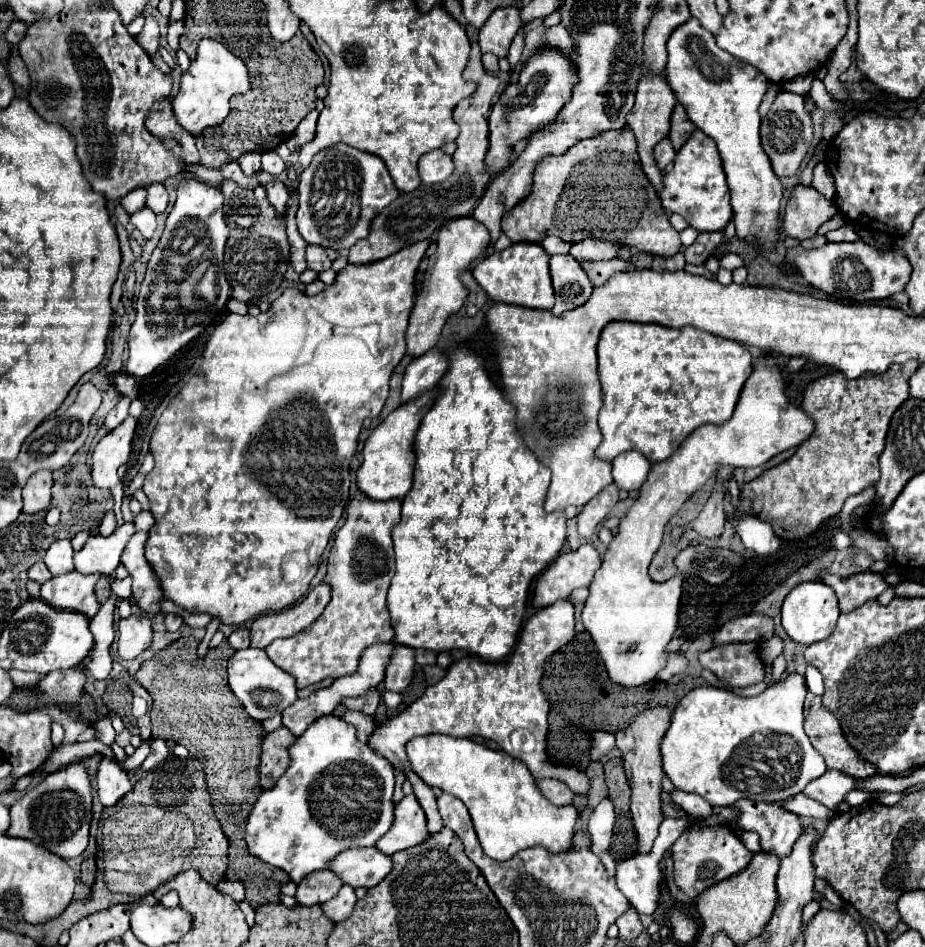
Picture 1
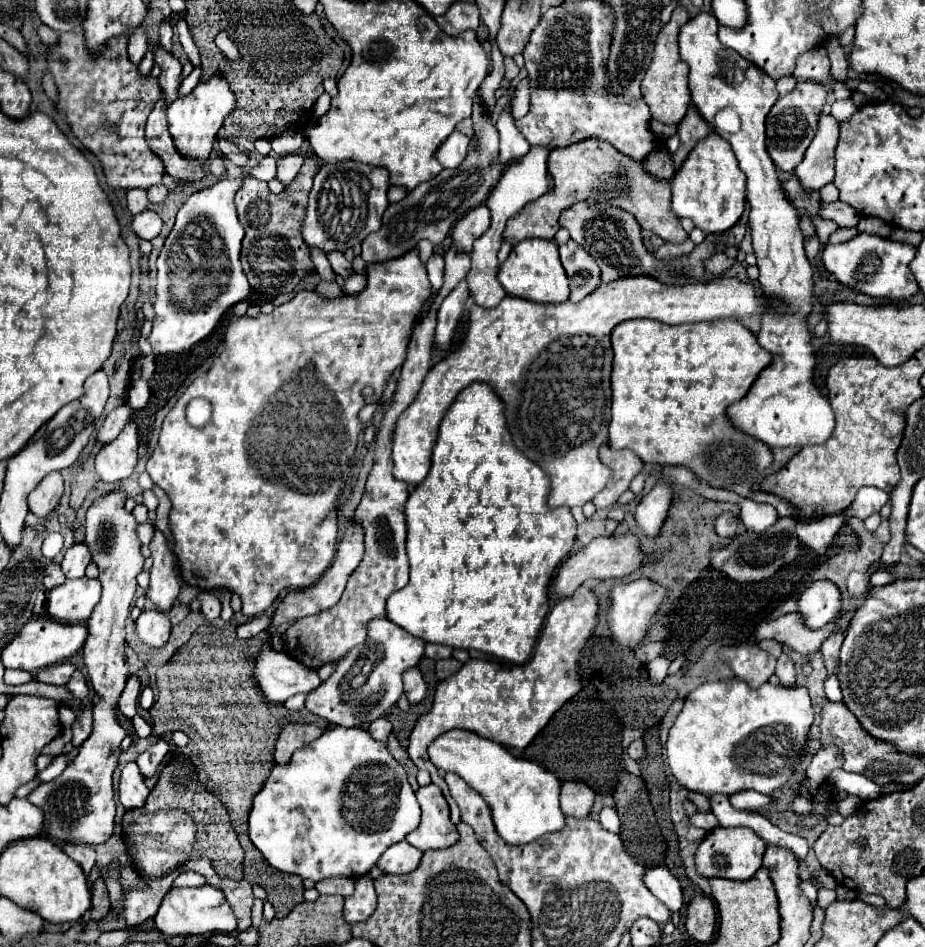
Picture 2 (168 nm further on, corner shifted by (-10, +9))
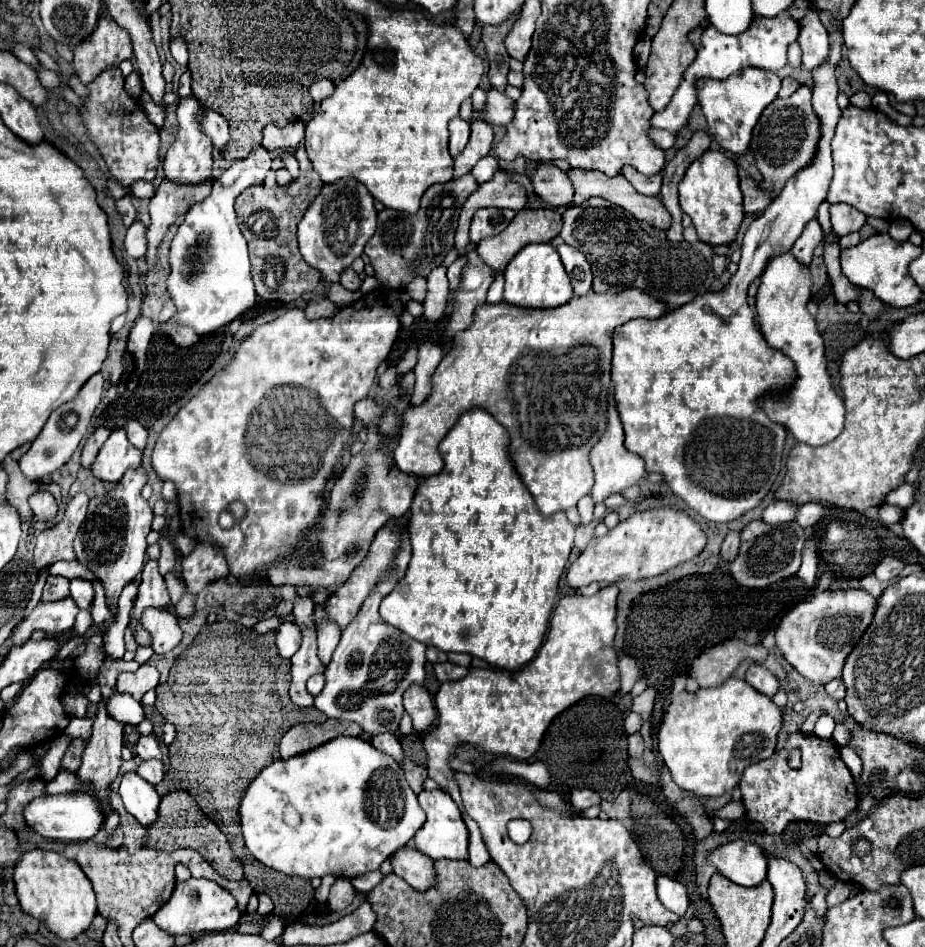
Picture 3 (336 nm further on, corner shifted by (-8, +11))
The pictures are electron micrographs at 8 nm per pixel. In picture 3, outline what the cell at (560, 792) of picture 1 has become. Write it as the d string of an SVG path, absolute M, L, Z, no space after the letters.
M589 788L573 790L569 800L571 800L571 804L573 804L573 808L575 808L577 812L583 812L583 810L587 810L587 808L591 808L591 806L601 804L601 796L599 796L597 792L589 790Z

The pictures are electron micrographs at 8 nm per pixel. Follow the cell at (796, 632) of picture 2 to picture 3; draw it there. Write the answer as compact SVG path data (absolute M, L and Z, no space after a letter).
M825 590L799 602L775 630L777 648L783 658L807 680L825 686L841 678L843 664L859 636L869 628L877 600L863 590Z

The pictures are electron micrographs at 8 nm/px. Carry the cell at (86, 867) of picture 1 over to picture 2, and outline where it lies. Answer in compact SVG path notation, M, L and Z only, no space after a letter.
M97 878L93 882L93 906L91 906L91 918L93 920L99 920L103 918L109 908L111 908L111 902L109 902L109 892L107 892L107 886L105 886L105 880L103 878Z

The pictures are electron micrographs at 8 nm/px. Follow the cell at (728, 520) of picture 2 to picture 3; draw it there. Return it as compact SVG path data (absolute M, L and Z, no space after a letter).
M729 532L721 546L721 558L725 562L733 562L737 554L739 554L739 532Z

